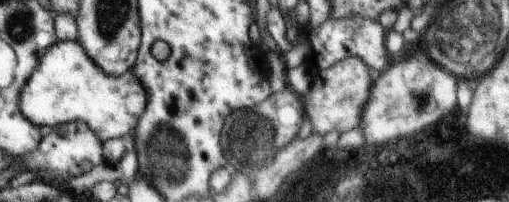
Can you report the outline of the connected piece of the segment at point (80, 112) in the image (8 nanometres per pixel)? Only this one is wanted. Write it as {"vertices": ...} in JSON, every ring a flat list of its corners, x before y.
{"vertices":[[76,40,57,41,46,53,35,67,28,81,23,85,20,92,19,108,26,119,37,125,48,127,60,126,68,122,84,122,103,142,115,137,124,137,131,133,140,116,144,113,149,95,145,87,137,80,132,68,122,75,108,75,100,66,93,62,92,58,83,50,80,42]]}

